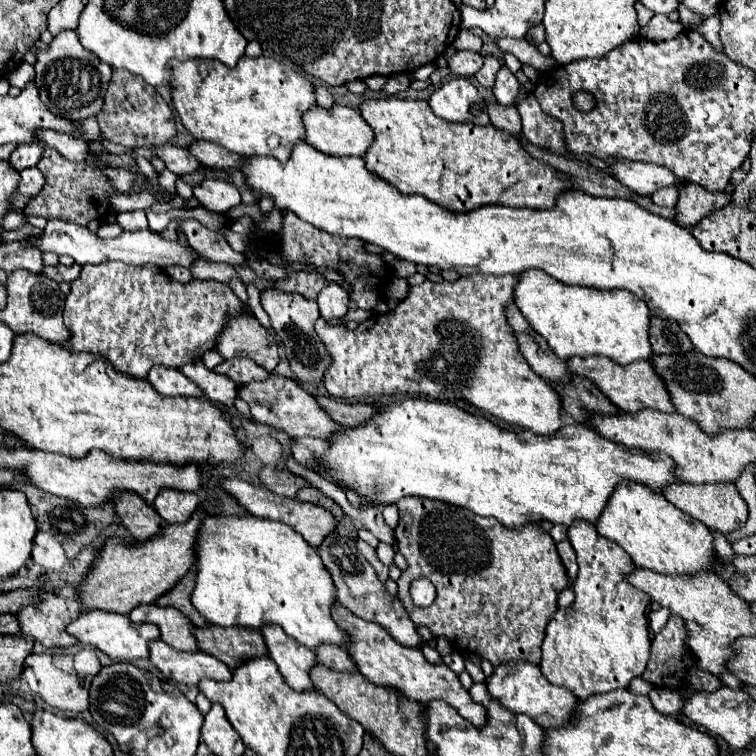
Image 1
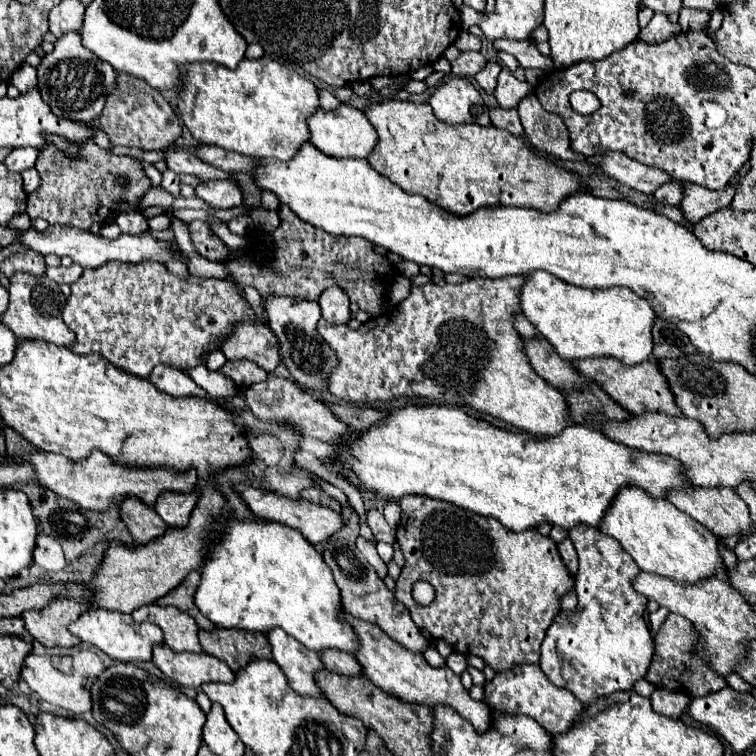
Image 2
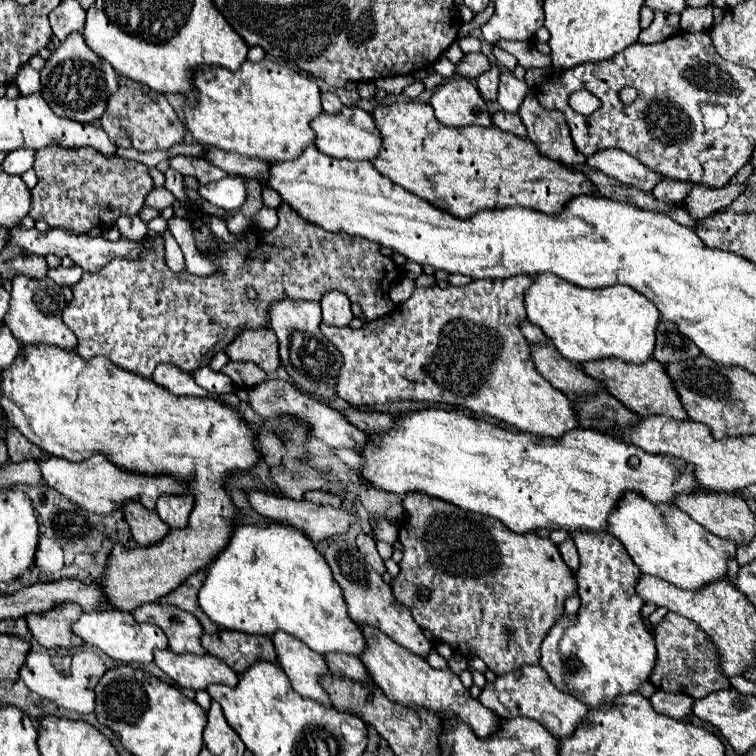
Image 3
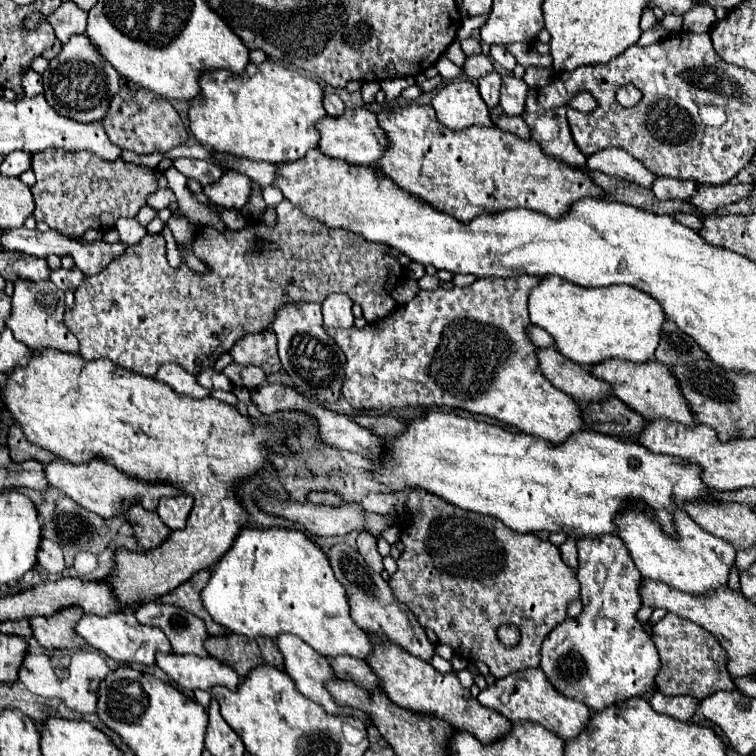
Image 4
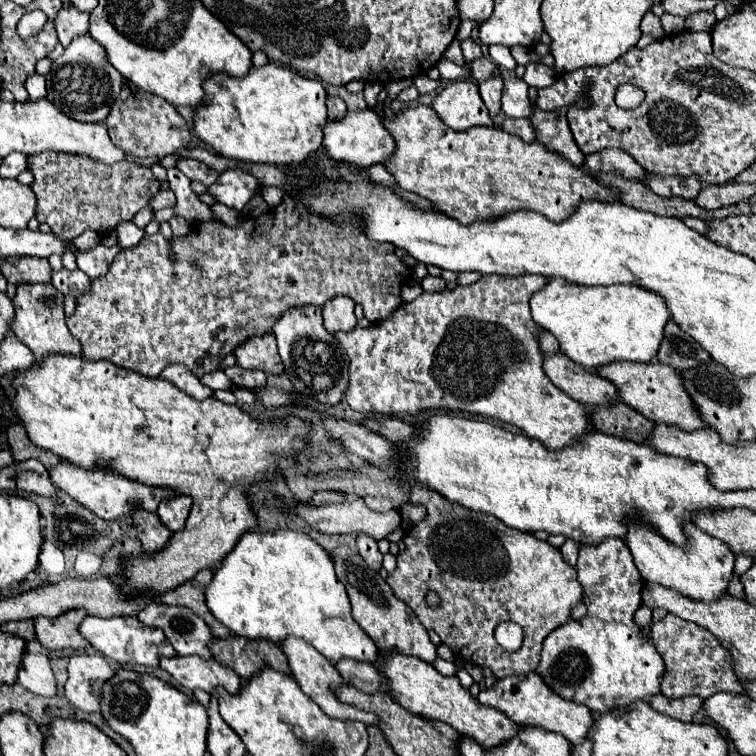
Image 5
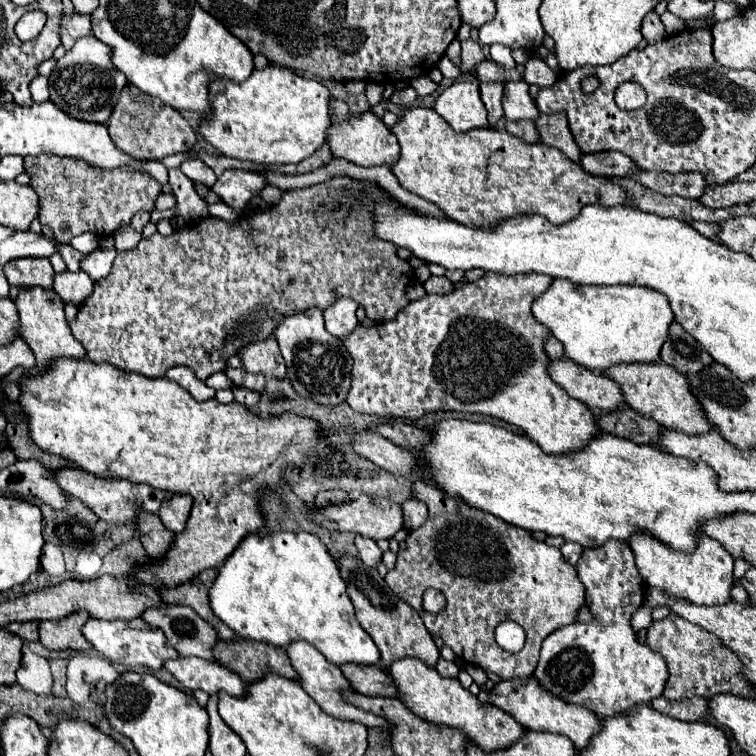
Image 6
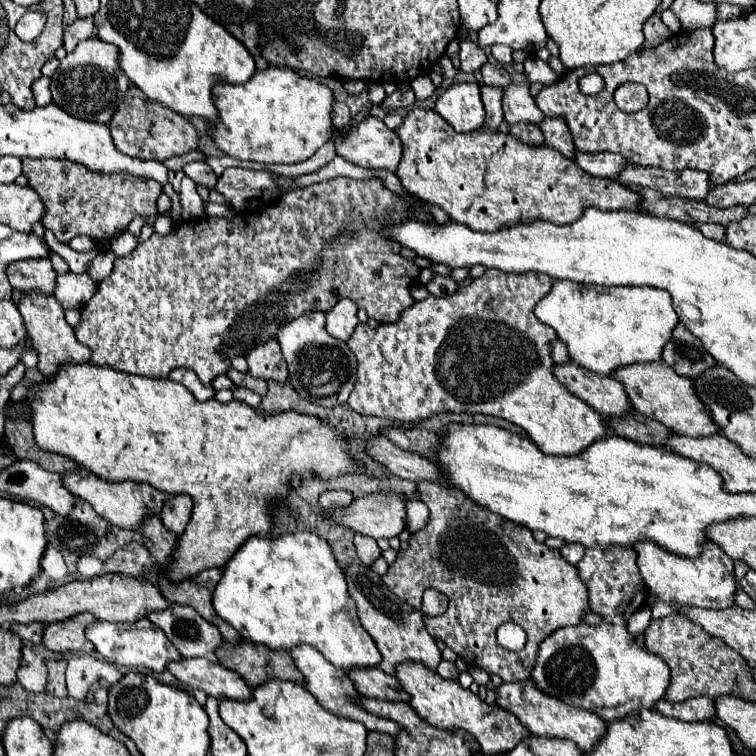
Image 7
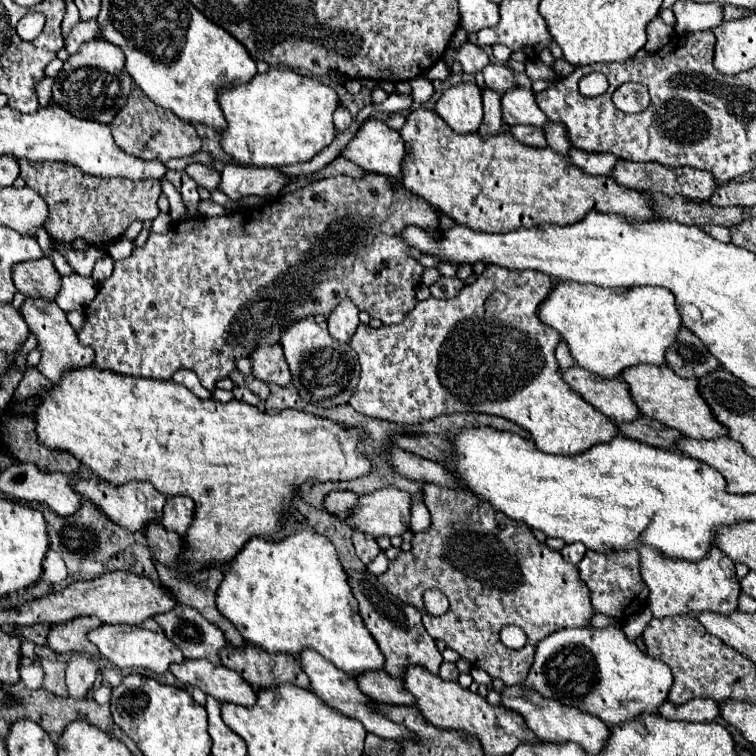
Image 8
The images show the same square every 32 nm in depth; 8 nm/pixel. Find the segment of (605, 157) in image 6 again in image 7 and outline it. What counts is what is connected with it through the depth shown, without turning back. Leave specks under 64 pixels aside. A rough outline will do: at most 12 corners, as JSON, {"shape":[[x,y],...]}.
{"shape":[[574,154],[574,162],[592,176],[616,178],[628,162],[618,154]]}

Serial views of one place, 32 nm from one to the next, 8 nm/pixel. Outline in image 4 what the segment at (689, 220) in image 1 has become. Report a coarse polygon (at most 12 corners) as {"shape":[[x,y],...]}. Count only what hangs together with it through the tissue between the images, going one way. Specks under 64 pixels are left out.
{"shape":[[754,184],[700,186],[690,202],[702,214],[734,204]]}

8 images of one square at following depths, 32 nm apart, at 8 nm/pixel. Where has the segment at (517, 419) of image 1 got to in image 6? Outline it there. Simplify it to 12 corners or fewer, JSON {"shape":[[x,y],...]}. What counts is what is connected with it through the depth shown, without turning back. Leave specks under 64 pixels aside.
{"shape":[[486,272],[344,338],[348,404],[600,436],[548,376],[544,274]]}

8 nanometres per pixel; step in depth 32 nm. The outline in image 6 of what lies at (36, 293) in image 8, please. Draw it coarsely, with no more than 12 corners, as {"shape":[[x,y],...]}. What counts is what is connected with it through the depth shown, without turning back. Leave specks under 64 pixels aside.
{"shape":[[48,258],[10,260],[10,286],[44,290],[54,284]]}

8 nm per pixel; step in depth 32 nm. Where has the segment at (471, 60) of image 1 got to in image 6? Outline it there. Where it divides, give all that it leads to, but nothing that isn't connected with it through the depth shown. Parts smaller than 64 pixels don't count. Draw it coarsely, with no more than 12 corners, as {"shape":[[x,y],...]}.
{"shape":[[484,60],[476,68],[480,82],[506,84],[500,64]]}

